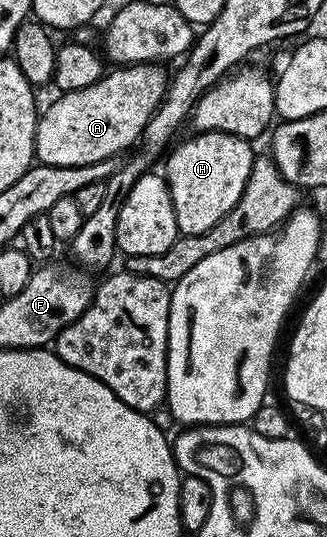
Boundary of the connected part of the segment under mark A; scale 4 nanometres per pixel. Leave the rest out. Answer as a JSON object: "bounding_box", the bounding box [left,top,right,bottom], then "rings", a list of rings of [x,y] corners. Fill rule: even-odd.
{"bounding_box":[36,63,167,165],"rings":[[[155,63],[121,65],[113,69],[110,75],[109,72],[102,74],[101,79],[95,81],[95,85],[87,85],[87,89],[58,94],[58,99],[46,111],[44,108],[40,112],[36,158],[47,165],[91,165],[95,161],[120,156],[120,151],[128,152],[140,140],[147,121],[151,121],[165,96],[167,71],[165,75],[163,68],[164,66]]]}

